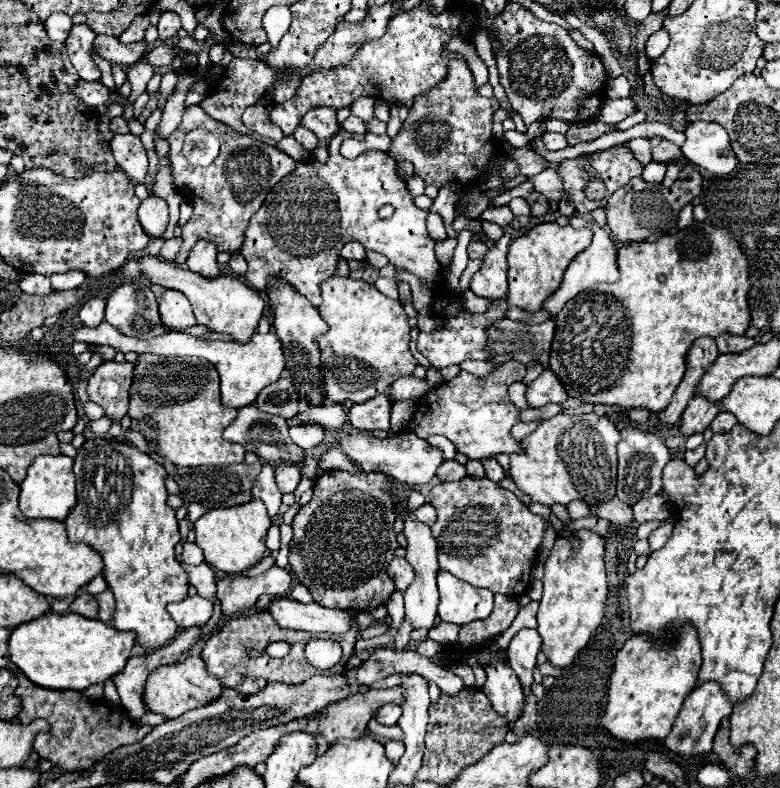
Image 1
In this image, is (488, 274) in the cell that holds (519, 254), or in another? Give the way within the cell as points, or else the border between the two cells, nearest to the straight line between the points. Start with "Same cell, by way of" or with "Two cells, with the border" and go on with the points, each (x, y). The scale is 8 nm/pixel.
Two cells, with the border (505, 299), (505, 297), (507, 296), (508, 289), (507, 255), (509, 252), (509, 245), (511, 244), (512, 240)

